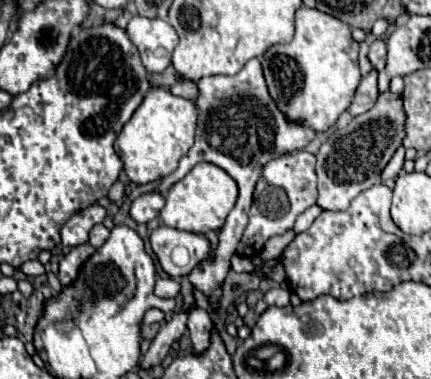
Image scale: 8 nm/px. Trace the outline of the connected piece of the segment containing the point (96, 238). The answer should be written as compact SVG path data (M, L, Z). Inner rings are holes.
M97 224L97 226L91 230L91 234L89 234L89 244L91 244L93 248L101 248L101 244L103 244L107 238L109 238L109 230L107 230L103 224Z

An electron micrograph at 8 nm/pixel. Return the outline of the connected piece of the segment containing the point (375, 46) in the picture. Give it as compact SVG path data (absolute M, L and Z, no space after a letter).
M375 40L371 46L369 46L369 54L367 54L373 70L381 72L385 68L385 42L383 40Z

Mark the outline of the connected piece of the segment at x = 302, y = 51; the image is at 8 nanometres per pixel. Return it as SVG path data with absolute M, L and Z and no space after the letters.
M305 8L295 14L295 36L287 44L271 46L261 66L271 98L289 120L299 120L315 132L325 132L349 108L359 86L359 44L351 38L351 26L317 8Z

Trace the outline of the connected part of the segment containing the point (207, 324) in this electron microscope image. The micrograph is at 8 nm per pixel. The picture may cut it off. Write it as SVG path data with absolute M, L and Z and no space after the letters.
M191 308L189 310L189 322L187 328L191 332L191 342L195 352L203 352L209 346L209 332L211 332L211 318L207 310L203 308Z

